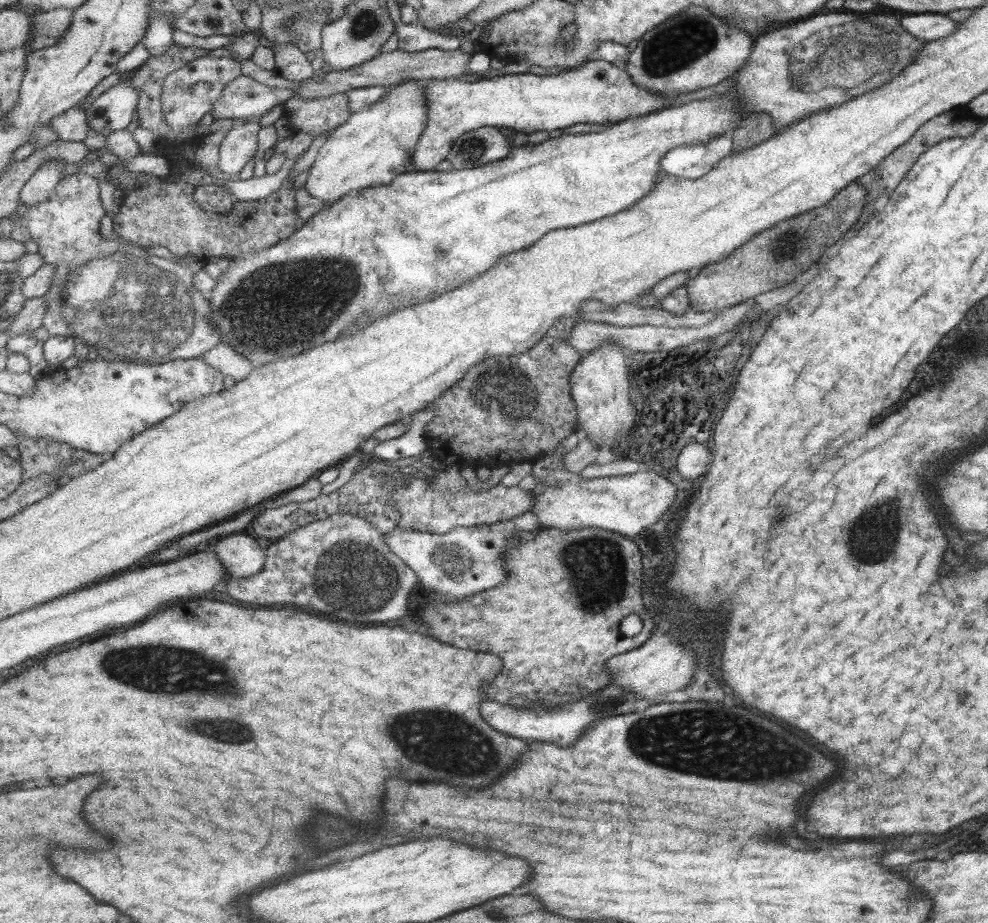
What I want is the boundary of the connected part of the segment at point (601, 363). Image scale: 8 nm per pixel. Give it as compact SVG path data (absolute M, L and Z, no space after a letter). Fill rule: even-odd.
M603 343L589 354L581 356L570 374L570 395L577 407L578 435L589 437L597 448L606 441L613 444L633 424L633 408L627 400L627 370L625 356L615 343Z

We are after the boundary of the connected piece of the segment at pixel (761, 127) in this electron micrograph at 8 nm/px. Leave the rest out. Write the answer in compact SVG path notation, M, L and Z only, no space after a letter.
M754 113L750 118L742 118L742 122L731 131L732 150L743 150L767 140L774 134L771 117L767 113Z

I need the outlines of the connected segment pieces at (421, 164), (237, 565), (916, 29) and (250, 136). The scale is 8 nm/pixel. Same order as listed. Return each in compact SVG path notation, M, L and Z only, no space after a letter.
M592 57L584 65L556 76L527 73L483 78L478 82L455 78L429 81L427 98L430 119L413 155L413 164L419 171L434 171L441 162L447 161L447 154L453 151L454 143L470 130L505 126L528 135L559 130L573 124L613 124L631 116L658 111L667 96L641 91L621 65Z
M246 530L224 536L213 547L218 551L219 559L223 560L229 576L240 579L261 572L266 547L261 546L257 539L258 536Z
M928 13L901 17L899 22L907 34L911 34L925 43L935 41L937 38L945 38L959 27L959 23L945 18L945 15Z
M254 121L231 129L221 141L219 170L225 175L238 176L247 162L256 161L259 157L259 137L264 132L261 124Z

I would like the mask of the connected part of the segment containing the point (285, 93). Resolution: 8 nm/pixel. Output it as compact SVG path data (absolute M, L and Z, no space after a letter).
M241 76L225 88L225 93L211 112L214 119L263 118L275 106L286 103L295 95L295 90L271 88L255 82L249 76Z

